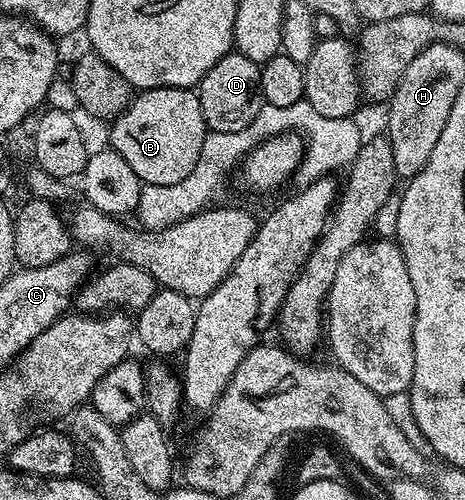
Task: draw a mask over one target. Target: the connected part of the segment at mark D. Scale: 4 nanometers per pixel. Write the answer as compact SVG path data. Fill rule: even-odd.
M238 51L226 53L200 79L197 92L210 132L241 131L241 127L249 127L257 119L257 111L265 104L261 95L261 66L253 63L253 59L245 59Z

